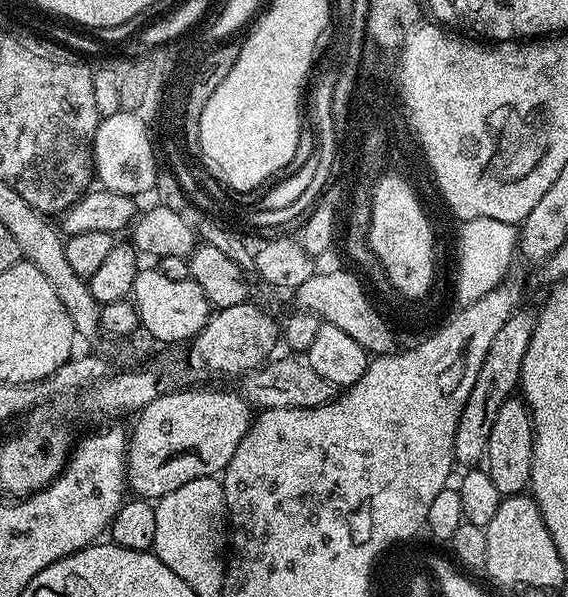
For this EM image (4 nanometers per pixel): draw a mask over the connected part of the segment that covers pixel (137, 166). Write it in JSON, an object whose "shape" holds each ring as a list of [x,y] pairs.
{"shape":[[[124,111],[110,117],[102,117],[93,140],[93,167],[100,188],[126,193],[132,198],[152,187],[157,163],[149,129],[139,118],[141,117],[136,112]]]}

